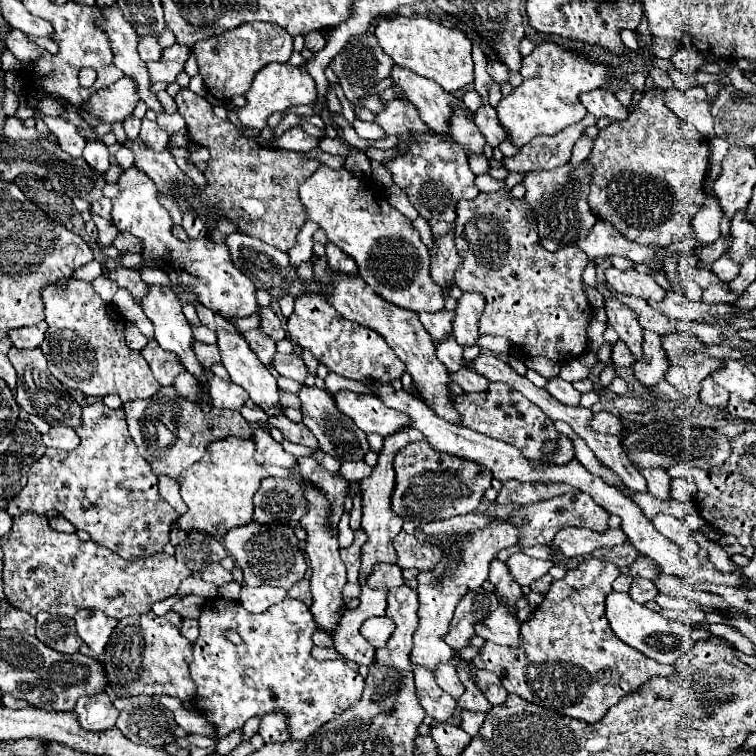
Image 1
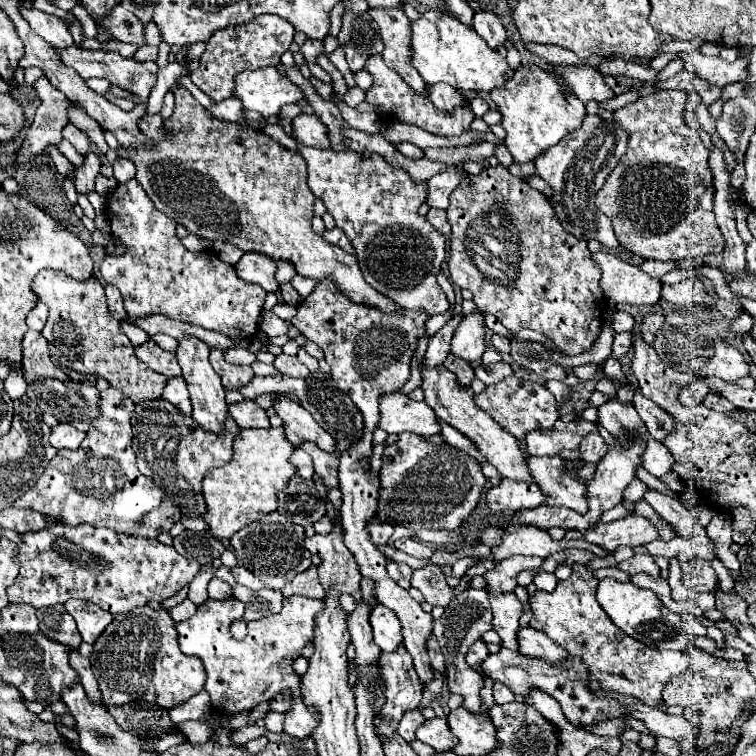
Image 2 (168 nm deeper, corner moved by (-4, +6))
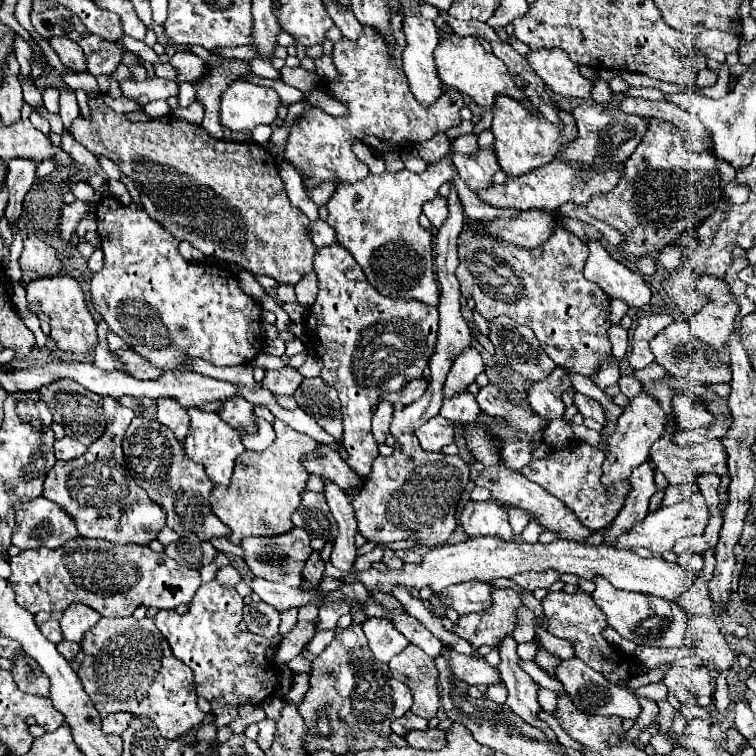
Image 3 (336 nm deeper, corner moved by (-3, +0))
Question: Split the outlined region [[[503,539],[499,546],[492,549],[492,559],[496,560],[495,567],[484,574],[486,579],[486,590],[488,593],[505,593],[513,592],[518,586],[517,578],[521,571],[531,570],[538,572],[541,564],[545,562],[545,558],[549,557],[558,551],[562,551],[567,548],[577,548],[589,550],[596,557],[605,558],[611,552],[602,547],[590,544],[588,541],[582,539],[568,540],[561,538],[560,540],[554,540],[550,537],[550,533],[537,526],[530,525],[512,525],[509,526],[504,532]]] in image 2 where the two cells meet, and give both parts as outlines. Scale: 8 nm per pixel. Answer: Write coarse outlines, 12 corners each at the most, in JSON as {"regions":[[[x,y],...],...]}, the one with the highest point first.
{"regions":[[[512,525],[492,559],[549,557],[567,548],[605,558],[611,552],[582,539],[554,540],[537,526]],[[513,556],[484,574],[488,593],[513,592],[521,571],[538,572],[544,557]]]}

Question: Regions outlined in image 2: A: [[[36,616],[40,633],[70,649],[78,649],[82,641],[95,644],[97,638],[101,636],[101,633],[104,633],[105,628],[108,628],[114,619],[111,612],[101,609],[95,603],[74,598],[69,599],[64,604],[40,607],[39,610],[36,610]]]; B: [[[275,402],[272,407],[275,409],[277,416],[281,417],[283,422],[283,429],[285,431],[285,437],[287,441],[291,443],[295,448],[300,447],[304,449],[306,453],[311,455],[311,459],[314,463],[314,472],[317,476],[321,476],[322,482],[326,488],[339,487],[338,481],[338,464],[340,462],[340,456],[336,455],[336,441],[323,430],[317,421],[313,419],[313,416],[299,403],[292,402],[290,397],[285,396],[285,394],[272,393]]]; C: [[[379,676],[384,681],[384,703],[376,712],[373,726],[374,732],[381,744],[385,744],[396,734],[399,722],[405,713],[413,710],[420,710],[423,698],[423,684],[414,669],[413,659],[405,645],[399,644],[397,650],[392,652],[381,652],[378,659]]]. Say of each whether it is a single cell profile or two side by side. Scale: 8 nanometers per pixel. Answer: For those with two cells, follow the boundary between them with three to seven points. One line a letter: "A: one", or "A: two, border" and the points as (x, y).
A: two, border (64, 604), (63, 606), (72, 616), (82, 640)
B: two, border (297, 446), (304, 440), (308, 440), (335, 455)
C: one

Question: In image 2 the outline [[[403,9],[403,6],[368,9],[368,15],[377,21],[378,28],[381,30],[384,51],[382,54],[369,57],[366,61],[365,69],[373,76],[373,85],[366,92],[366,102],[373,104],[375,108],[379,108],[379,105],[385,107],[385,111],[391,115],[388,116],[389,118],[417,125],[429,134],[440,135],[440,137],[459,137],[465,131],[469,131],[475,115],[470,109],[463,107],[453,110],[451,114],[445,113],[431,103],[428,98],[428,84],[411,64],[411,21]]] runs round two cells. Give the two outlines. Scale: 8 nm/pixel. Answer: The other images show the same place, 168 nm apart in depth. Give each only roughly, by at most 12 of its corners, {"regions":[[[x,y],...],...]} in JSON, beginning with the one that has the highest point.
{"regions":[[[403,6],[369,8],[385,64],[415,93],[428,84],[411,64],[411,21]],[[382,54],[369,57],[366,102],[429,134],[459,137],[470,109],[445,113],[415,93]]]}

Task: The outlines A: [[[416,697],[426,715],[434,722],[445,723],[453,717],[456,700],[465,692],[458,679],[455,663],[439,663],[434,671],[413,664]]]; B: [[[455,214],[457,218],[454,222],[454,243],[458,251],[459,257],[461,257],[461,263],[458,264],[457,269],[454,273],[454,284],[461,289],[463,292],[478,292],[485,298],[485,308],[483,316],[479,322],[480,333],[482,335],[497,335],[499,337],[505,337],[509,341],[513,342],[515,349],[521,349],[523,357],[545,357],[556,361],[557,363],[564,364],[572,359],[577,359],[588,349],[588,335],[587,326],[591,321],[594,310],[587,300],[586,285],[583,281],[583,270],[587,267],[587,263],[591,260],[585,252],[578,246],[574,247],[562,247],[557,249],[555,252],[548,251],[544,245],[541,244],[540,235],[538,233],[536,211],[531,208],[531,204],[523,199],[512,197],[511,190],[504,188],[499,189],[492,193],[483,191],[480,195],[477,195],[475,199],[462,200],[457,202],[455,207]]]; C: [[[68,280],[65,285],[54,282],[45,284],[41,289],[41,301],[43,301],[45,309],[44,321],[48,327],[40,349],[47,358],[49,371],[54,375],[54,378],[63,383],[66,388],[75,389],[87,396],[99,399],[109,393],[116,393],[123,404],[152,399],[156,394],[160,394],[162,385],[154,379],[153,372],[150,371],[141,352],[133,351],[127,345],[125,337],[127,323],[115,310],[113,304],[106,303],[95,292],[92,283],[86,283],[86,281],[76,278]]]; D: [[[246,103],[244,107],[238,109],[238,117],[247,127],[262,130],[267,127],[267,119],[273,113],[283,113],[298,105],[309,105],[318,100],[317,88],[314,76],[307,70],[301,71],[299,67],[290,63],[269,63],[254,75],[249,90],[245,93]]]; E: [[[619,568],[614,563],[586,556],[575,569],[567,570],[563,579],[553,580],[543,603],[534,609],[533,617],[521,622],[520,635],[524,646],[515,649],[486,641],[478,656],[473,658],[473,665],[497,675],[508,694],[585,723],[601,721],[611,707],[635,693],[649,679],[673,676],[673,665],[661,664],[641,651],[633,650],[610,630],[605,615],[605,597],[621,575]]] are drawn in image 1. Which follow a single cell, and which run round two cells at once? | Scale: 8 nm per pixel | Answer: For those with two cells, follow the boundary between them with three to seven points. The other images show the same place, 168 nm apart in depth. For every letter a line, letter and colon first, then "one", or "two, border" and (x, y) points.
A: two, border (434, 671), (433, 677), (435, 681), (456, 699)
B: one
C: one
D: one
E: one

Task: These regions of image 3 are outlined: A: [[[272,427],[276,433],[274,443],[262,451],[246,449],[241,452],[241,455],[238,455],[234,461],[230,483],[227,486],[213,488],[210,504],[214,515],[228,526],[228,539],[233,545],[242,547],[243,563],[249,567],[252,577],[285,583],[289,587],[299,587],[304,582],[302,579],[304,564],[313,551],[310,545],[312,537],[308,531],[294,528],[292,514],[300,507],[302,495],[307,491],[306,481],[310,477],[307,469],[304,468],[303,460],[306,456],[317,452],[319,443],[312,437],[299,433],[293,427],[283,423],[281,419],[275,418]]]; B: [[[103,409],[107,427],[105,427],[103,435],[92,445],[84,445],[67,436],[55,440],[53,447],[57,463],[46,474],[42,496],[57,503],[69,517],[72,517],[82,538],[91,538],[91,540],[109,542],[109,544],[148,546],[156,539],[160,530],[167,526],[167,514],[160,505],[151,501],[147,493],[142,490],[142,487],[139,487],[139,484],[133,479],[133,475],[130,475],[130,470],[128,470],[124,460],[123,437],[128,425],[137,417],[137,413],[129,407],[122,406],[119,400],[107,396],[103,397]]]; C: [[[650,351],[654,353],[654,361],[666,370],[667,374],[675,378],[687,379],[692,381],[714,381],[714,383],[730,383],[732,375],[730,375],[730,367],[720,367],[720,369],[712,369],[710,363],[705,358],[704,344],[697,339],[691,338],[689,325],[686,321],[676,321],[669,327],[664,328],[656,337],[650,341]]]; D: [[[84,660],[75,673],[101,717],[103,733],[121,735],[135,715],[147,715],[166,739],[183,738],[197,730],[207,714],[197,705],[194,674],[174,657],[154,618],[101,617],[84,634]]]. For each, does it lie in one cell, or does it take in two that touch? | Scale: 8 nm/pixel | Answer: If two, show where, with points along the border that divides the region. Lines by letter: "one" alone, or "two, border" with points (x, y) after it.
A: two, border (293, 528), (283, 534), (272, 536), (247, 536), (241, 542), (241, 545)
B: two, border (87, 446), (85, 452), (75, 458), (57, 460)
C: one
D: two, border (133, 715), (129, 712), (120, 711), (111, 712), (101, 718)

